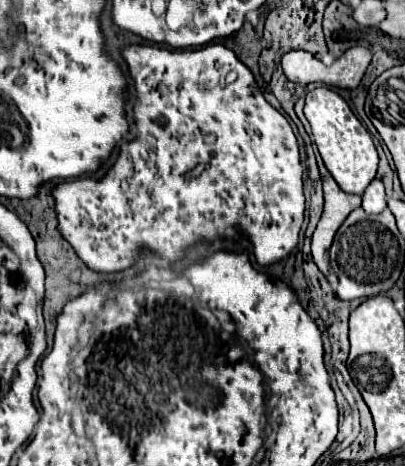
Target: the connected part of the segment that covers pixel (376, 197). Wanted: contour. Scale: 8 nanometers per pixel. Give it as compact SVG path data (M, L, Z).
M374 178L370 186L362 194L362 208L368 214L380 214L386 208L386 194L384 194L384 184Z

